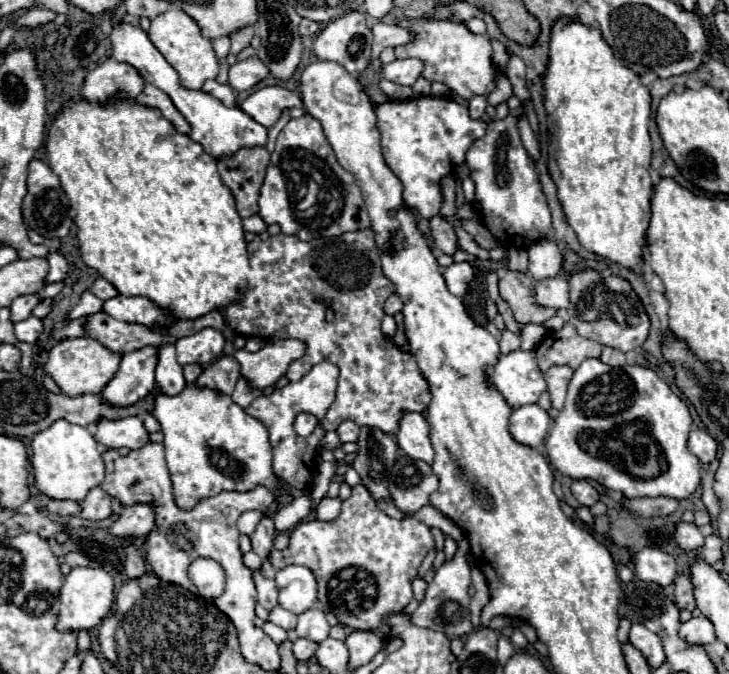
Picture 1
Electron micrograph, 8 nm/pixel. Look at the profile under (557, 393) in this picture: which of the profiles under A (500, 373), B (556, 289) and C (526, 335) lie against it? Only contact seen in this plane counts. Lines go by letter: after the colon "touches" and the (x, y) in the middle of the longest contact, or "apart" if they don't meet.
A: touches (545, 380)
B: apart
C: apart

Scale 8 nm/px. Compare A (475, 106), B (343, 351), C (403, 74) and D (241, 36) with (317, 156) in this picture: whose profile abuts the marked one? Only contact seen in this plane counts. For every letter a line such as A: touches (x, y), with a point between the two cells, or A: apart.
A: apart
B: touches (323, 237)
C: apart
D: apart

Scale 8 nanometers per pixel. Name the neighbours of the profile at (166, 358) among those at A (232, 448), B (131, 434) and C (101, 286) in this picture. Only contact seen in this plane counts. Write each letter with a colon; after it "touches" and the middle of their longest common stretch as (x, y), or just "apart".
A: touches (173, 393)
B: apart
C: apart

